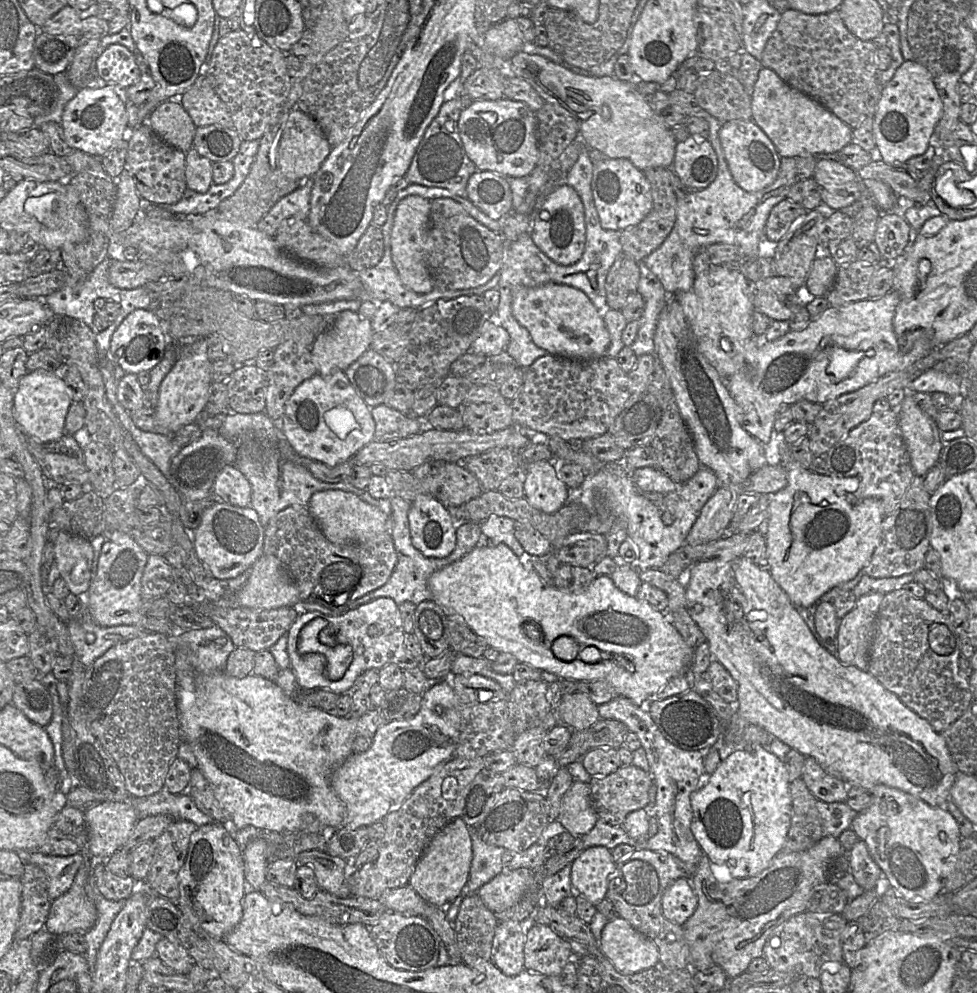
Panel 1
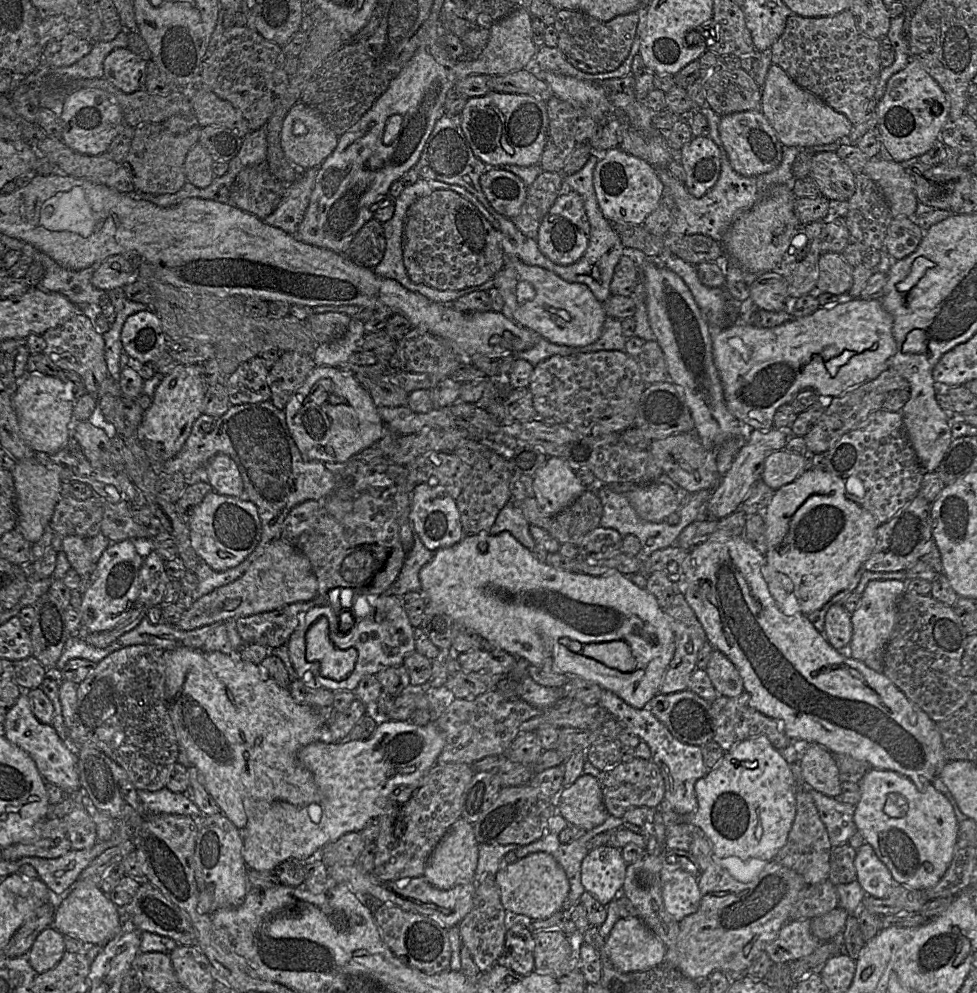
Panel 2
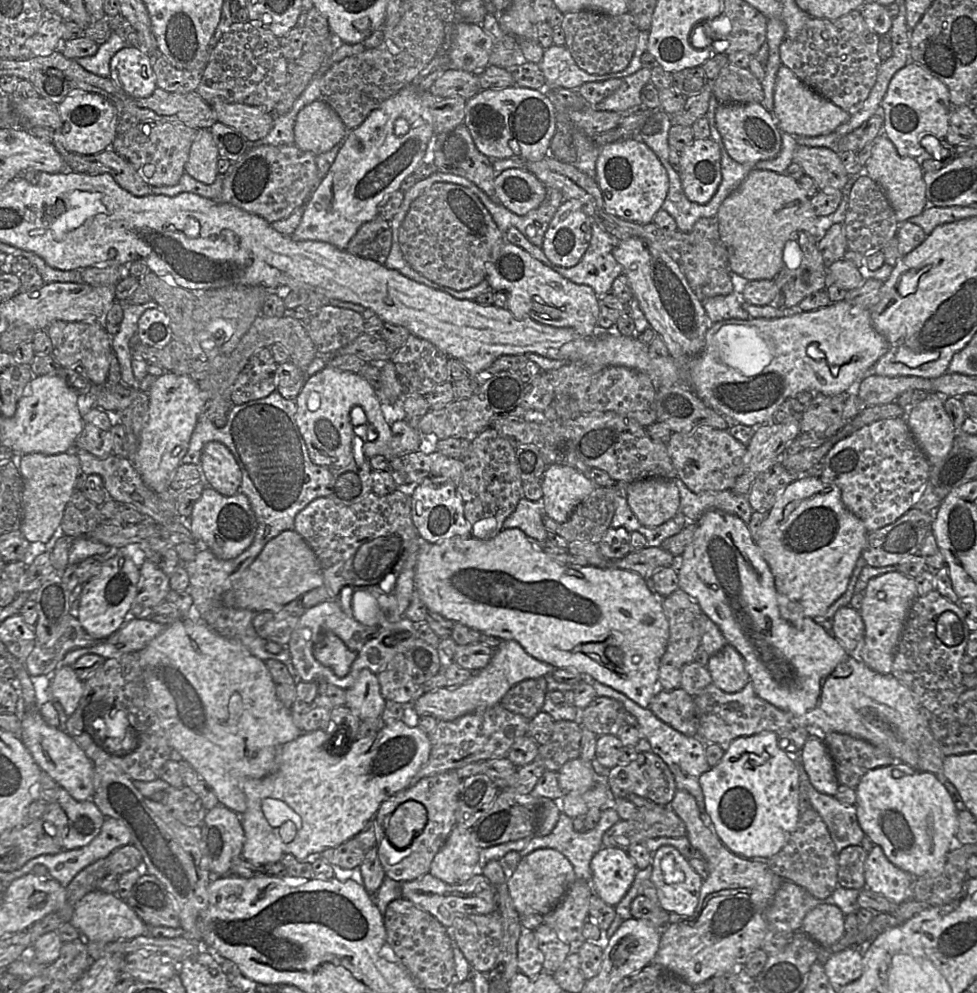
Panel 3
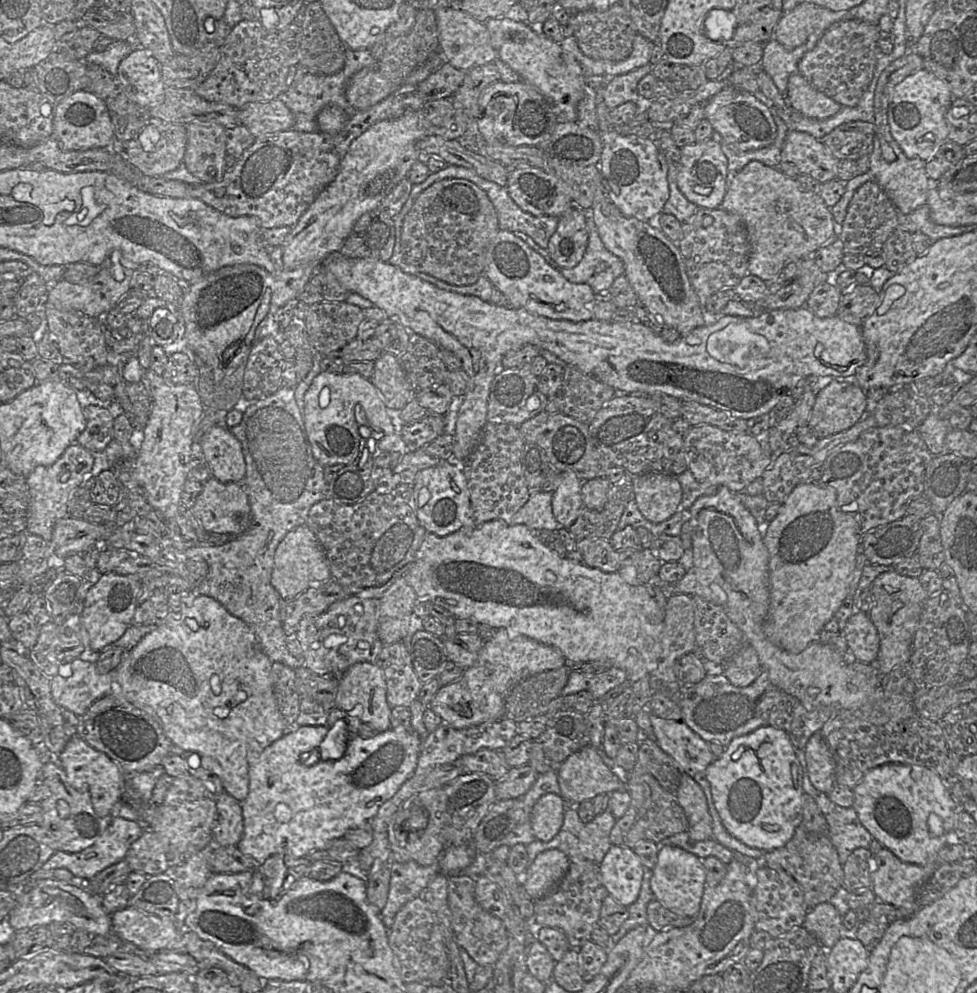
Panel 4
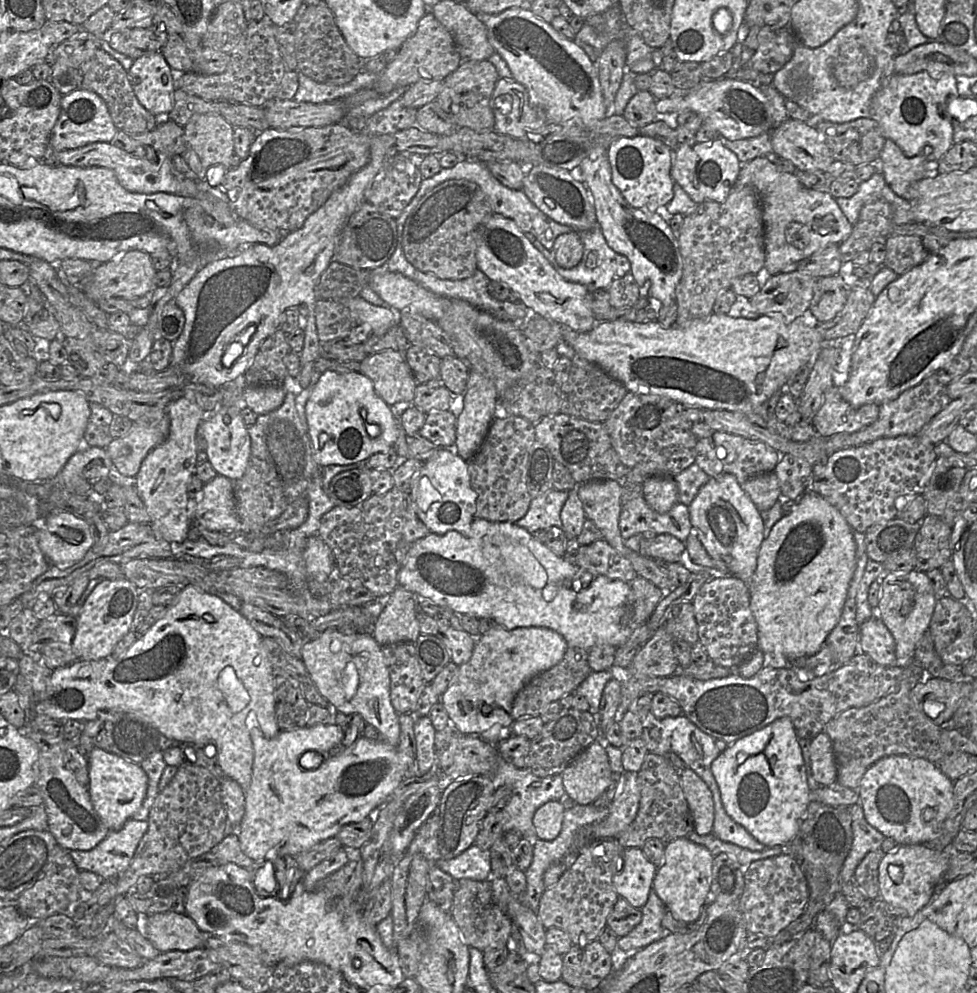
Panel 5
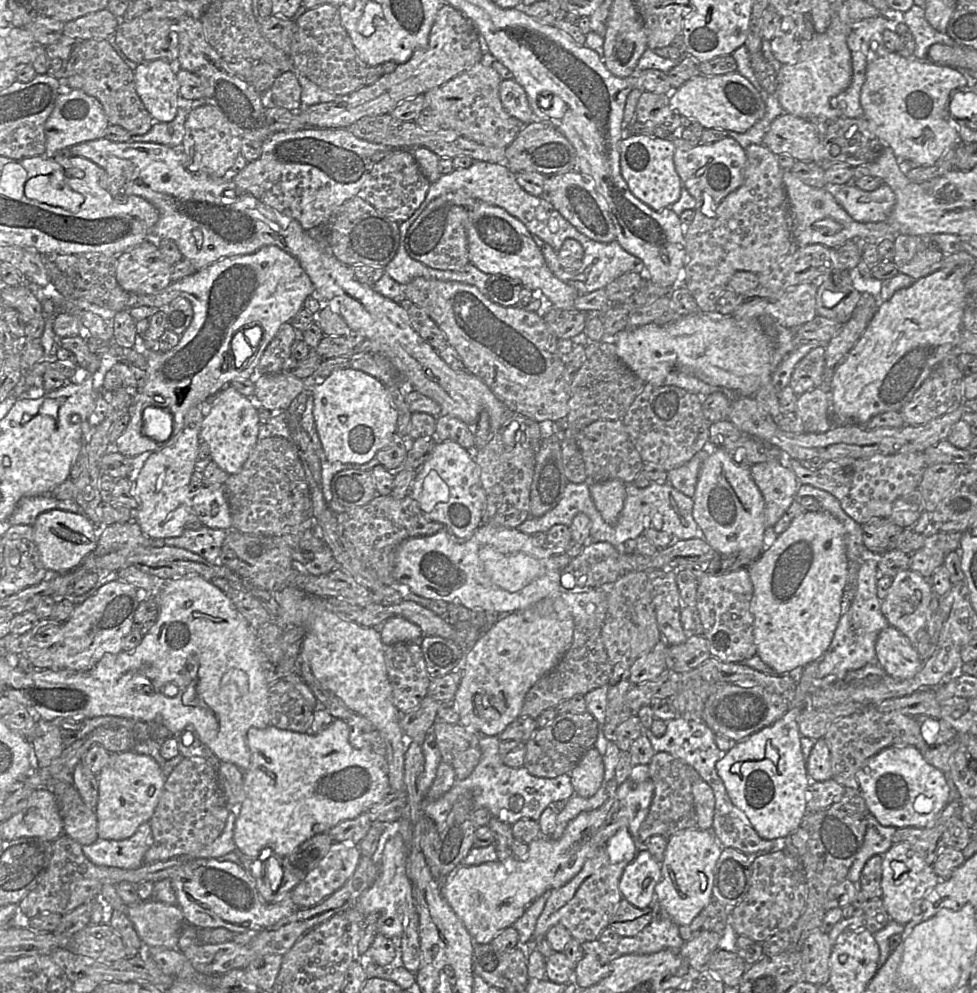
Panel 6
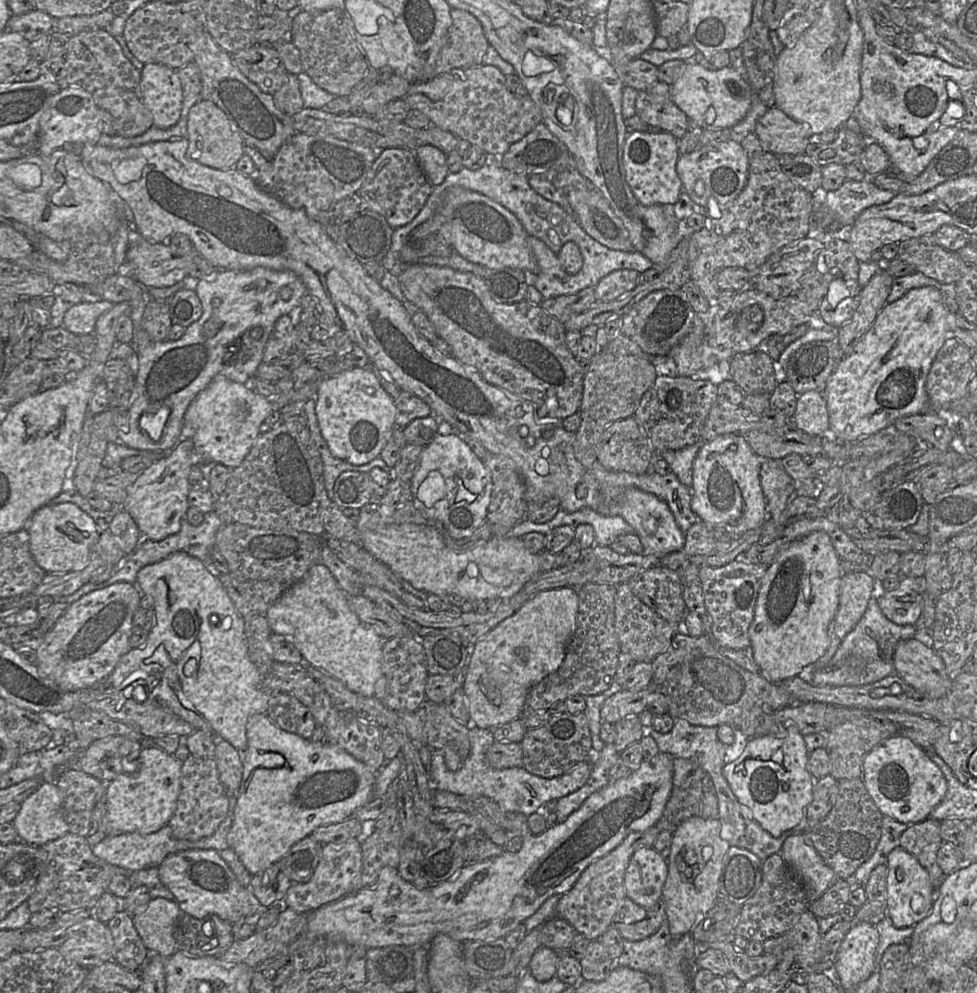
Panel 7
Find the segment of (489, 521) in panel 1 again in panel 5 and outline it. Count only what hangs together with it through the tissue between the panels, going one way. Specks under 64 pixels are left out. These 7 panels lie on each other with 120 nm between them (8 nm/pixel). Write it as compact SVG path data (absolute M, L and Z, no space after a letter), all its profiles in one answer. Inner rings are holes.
M549 490L531 500L527 513L515 524L532 533L538 529L562 528L561 510L568 498L568 491Z

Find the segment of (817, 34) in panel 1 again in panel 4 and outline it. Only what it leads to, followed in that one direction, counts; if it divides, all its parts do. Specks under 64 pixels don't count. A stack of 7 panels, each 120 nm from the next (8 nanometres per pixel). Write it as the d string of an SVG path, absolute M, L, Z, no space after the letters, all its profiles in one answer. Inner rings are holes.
M844 20L834 23L820 38L816 46L808 51L798 64L798 72L817 90L842 106L854 107L870 85L878 58L878 41L881 31L875 24L860 20Z

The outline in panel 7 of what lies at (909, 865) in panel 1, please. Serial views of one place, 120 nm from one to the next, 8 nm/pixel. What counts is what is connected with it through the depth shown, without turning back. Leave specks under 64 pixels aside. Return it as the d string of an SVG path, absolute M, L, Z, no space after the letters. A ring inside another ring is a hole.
M900 735L888 737L866 755L862 779L883 816L907 825L928 819L948 789L943 773L928 753L909 738Z

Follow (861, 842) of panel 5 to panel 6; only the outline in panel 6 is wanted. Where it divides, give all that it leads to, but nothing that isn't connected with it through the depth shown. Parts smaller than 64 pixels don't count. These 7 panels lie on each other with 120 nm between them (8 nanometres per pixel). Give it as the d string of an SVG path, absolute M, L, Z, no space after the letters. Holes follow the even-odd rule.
M872 814L868 815L867 821L863 845L847 874L847 879L857 884L865 863L874 855L884 855L893 845L892 838L897 831L895 827L882 826Z

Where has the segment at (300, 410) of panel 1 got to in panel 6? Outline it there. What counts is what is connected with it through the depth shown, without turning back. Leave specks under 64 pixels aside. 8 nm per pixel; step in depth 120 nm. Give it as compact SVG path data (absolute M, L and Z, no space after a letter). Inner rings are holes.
M352 368L336 369L322 383L307 388L314 399L313 417L326 459L330 462L361 465L387 447L397 430L398 414L386 386L377 378Z

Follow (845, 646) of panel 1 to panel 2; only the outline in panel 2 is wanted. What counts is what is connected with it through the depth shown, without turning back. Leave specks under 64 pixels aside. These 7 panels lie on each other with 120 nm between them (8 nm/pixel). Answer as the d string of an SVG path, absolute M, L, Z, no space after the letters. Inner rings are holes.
M895 579L872 580L866 585L856 610L851 614L853 632L848 644L851 658L863 662L874 671L883 672L885 649L895 626L897 604L906 591L905 582Z

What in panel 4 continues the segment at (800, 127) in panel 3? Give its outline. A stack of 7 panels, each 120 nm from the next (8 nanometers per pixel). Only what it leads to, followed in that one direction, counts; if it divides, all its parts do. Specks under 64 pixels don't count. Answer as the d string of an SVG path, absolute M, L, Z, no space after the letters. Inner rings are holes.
M800 73L792 74L786 93L788 106L804 116L826 119L835 115L842 105L817 90Z

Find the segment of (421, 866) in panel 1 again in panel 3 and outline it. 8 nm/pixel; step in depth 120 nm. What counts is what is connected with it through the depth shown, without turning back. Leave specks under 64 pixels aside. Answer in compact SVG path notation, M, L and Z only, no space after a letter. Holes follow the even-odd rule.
M455 826L434 856L429 874L448 884L460 884L481 873L479 858L471 830Z

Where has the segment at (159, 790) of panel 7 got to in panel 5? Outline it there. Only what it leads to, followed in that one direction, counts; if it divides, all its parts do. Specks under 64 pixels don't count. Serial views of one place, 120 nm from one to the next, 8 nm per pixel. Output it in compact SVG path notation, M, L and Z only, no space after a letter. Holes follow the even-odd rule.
M99 747L91 750L87 761L89 773L87 789L92 805L108 830L120 830L143 804L148 789L147 774L139 764Z

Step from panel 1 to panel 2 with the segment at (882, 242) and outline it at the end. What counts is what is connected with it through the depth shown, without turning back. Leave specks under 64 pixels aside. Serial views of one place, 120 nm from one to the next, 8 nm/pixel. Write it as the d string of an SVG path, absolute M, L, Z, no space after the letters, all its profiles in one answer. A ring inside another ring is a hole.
M893 218L887 230L884 248L893 260L913 253L922 240L924 231L909 218Z

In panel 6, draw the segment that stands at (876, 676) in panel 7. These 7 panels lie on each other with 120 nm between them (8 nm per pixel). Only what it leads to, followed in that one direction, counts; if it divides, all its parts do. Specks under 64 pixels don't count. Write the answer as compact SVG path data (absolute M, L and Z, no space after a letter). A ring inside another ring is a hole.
M868 554L868 558L859 568L851 604L847 612L841 615L829 647L819 659L815 660L818 661L816 679L822 679L828 675L843 677L849 671L876 662L877 637L881 630L890 625L880 609L881 600L877 597L876 584L879 576L877 556Z

